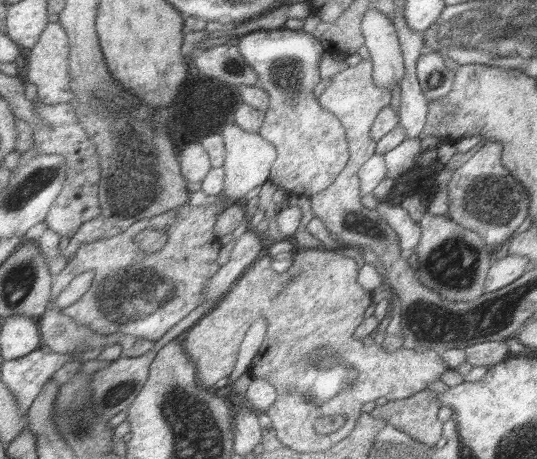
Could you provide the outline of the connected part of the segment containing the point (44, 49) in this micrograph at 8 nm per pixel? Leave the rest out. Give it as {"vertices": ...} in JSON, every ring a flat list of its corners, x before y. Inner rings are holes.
{"vertices":[[56,21,56,23,48,23,44,27,44,31,40,33,36,45,30,49,28,53,28,65,22,73,24,81,30,85,36,85,36,99,46,103,46,105,54,105,54,103,70,103,72,95,68,91,68,53,70,53,70,45,68,45,68,35,64,31,64,27]]}

